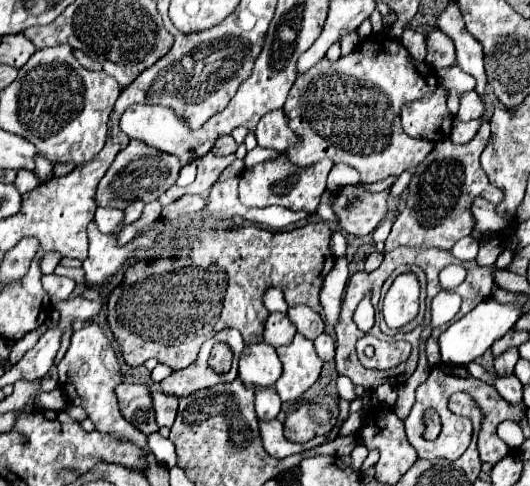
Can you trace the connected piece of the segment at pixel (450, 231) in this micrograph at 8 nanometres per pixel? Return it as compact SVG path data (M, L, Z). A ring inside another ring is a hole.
M482 121L478 133L466 145L454 145L450 139L436 143L434 151L414 169L414 177L408 185L408 203L392 225L392 231L386 239L386 251L392 251L400 245L452 249L458 239L470 235L474 223L470 205L474 197L486 197L494 205L500 203L502 191L490 185L480 167L480 153L484 151L488 139L490 123Z

